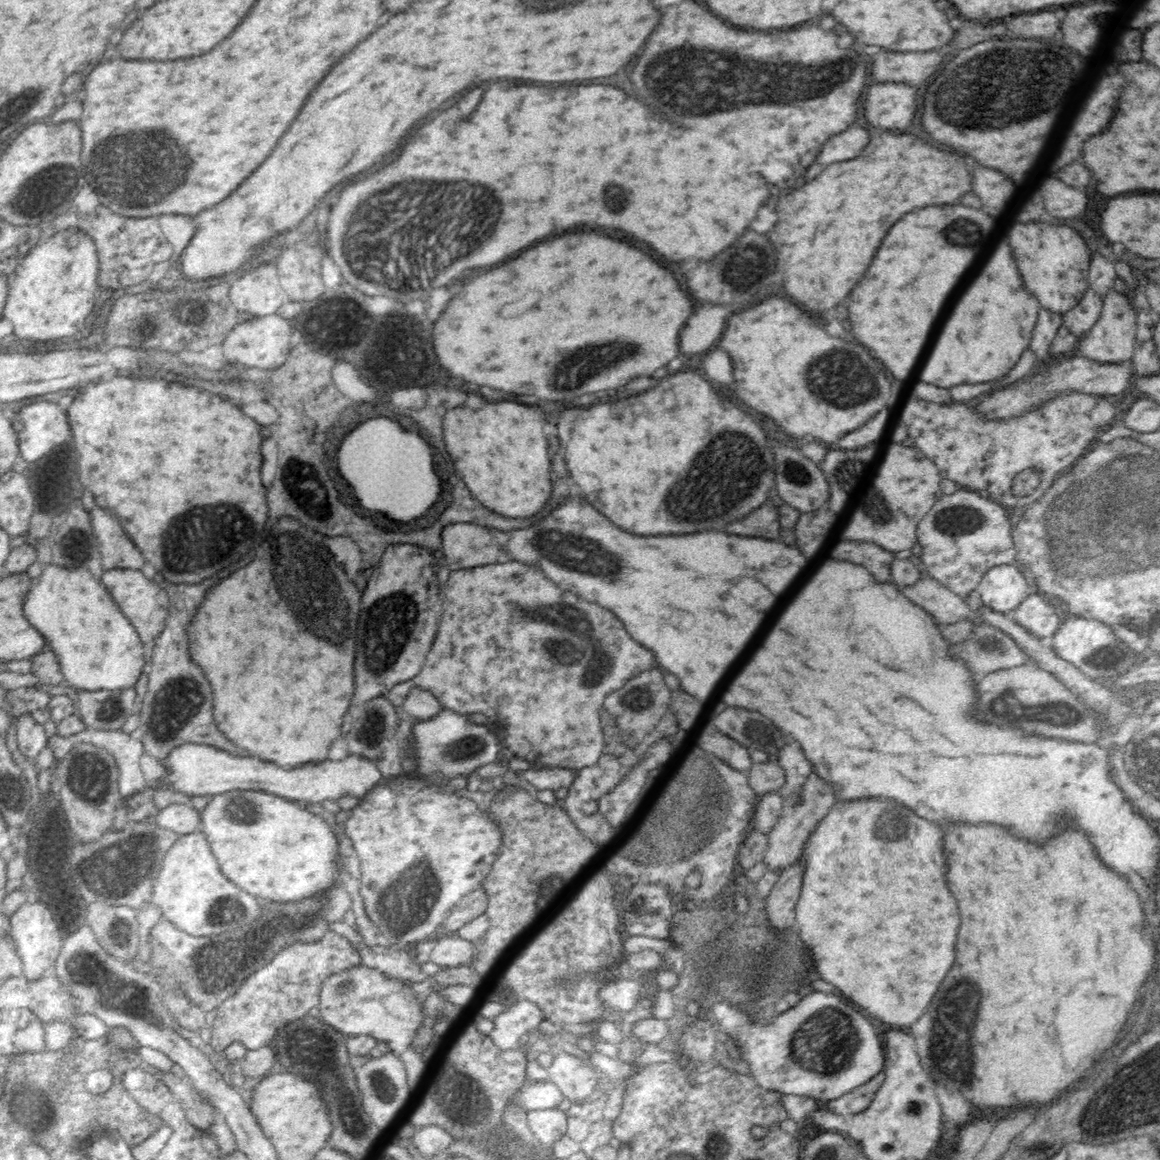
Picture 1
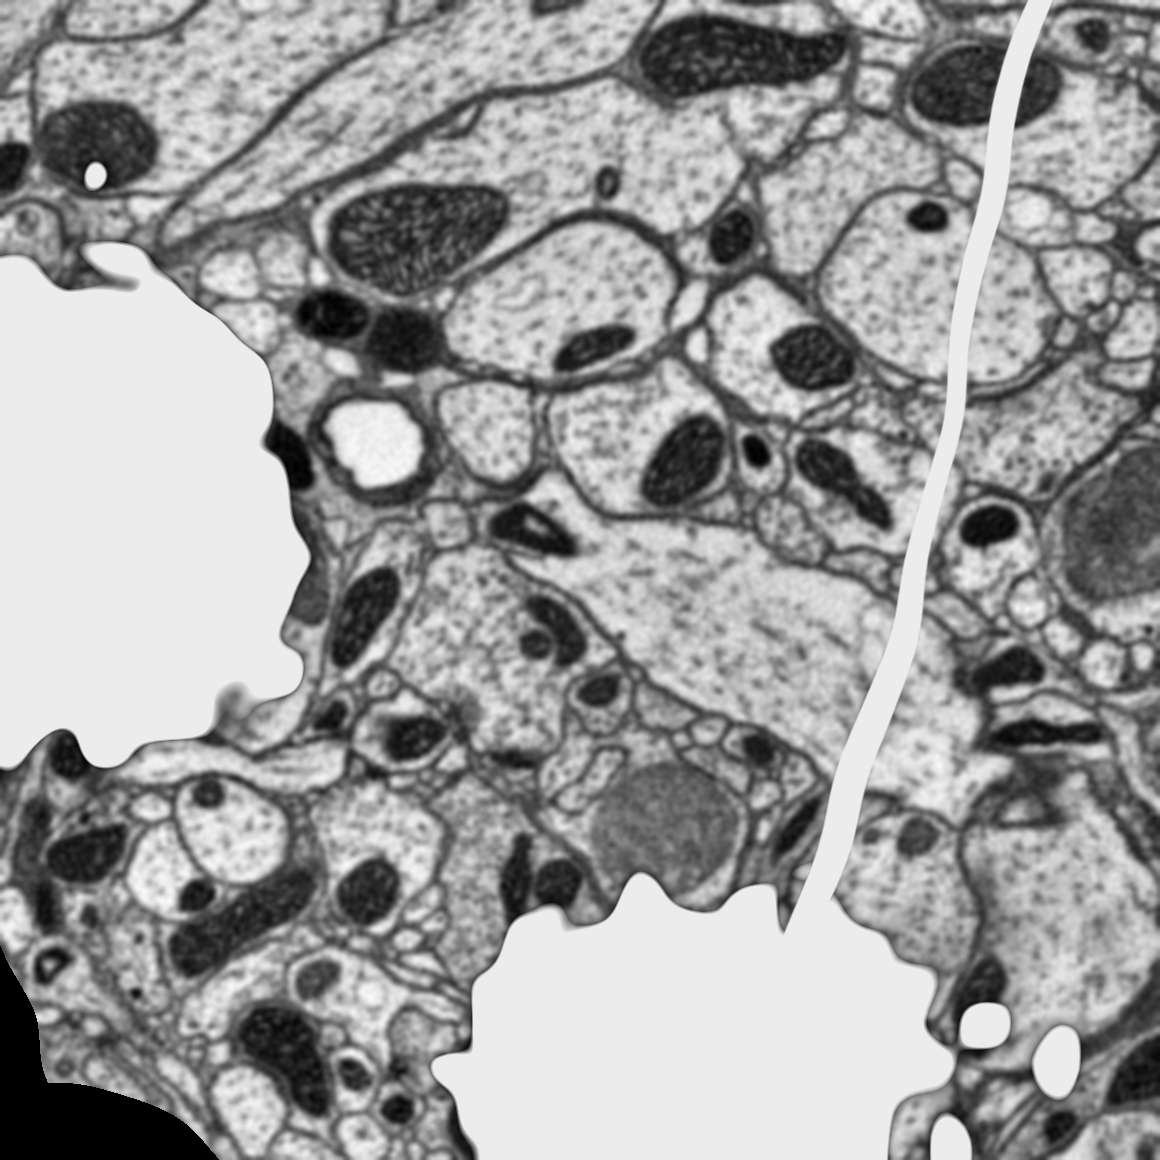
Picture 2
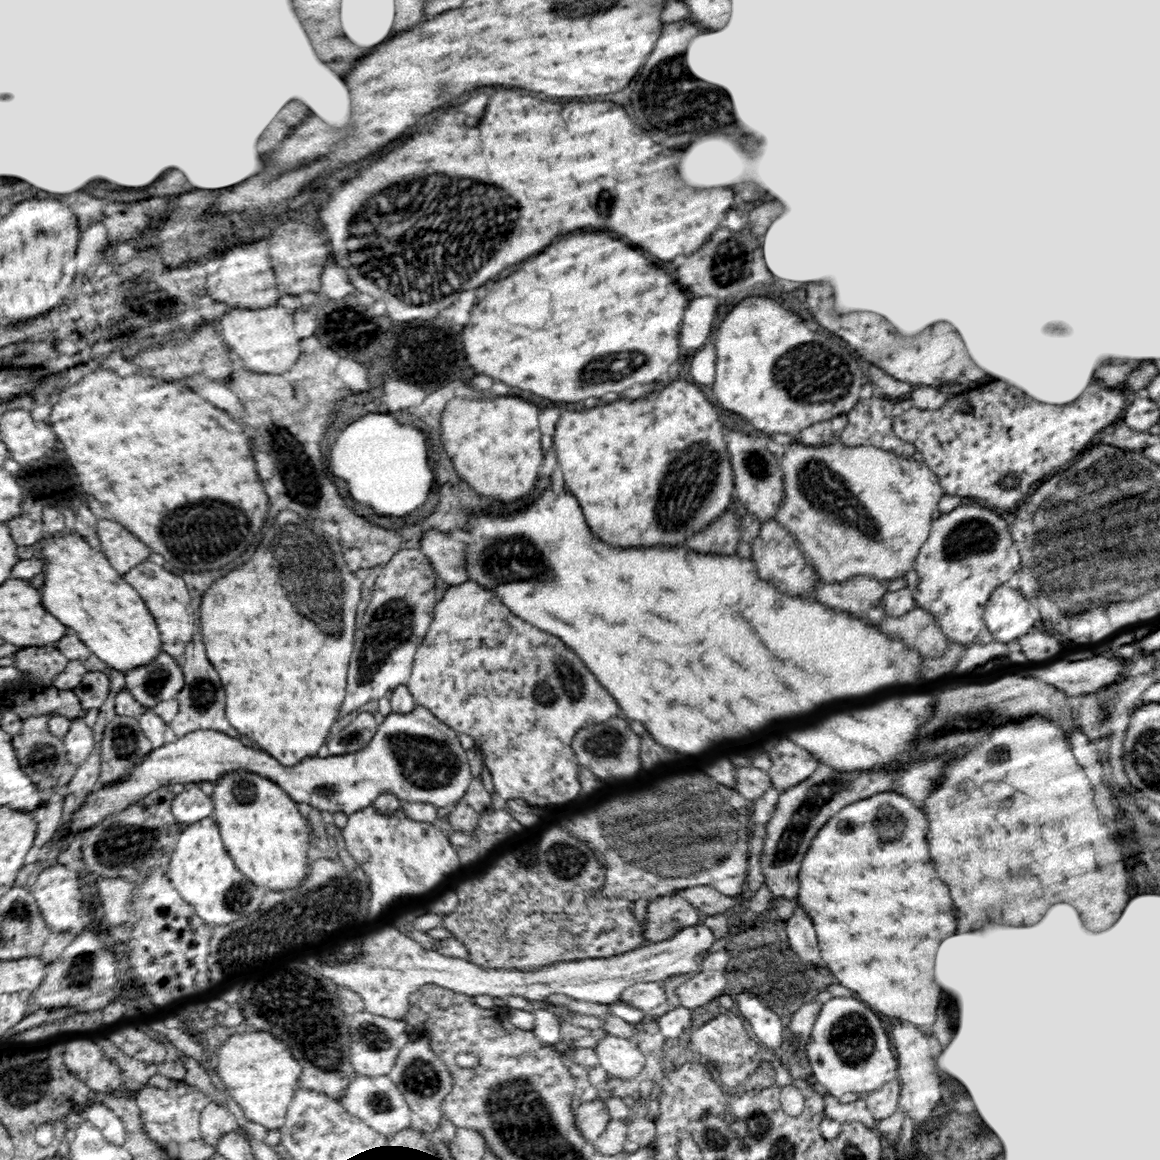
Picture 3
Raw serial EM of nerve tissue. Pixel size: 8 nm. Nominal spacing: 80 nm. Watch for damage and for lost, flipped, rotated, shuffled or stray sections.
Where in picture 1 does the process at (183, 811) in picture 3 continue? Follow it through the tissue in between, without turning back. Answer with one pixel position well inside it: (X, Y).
(182, 819)

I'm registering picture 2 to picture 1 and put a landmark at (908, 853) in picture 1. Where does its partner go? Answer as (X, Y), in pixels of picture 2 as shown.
(939, 865)

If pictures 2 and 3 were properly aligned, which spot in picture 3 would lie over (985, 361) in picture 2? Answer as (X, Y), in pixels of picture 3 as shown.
(959, 361)

